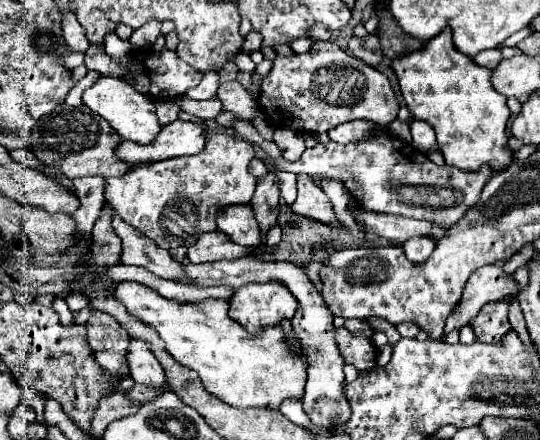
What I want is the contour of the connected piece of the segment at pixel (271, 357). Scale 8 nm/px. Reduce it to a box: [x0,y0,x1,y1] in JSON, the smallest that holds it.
[116,282,306,408]

